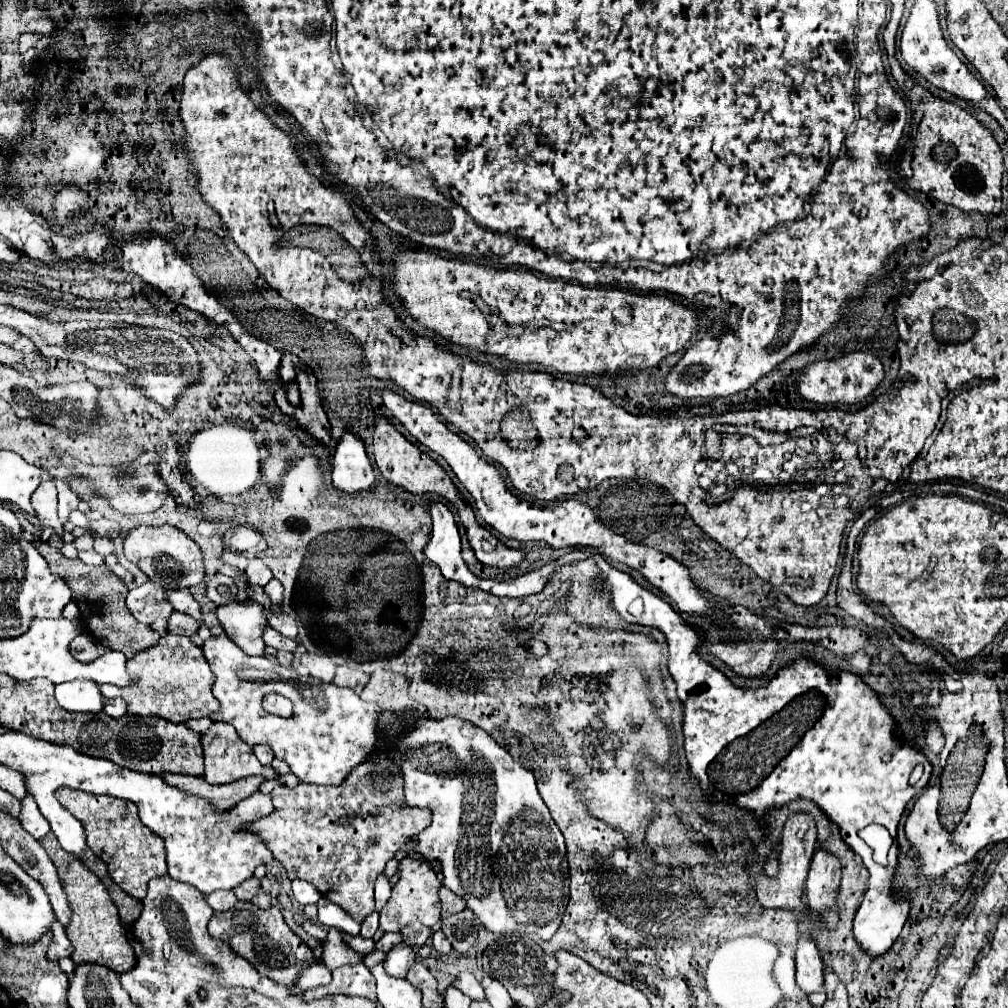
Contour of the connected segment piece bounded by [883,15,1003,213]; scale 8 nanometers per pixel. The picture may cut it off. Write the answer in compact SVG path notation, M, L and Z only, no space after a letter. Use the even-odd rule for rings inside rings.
M895 15L889 19L885 33L883 33L883 47L887 53L887 59L891 63L891 75L897 81L899 89L911 99L911 107L923 111L923 119L917 127L917 135L915 135L915 149L913 149L913 179L905 181L911 189L925 193L931 199L937 199L941 203L953 205L965 213L969 211L977 211L977 213L999 213L1001 209L1001 177L1003 177L1003 155L999 151L997 141L993 139L991 131L985 129L973 115L965 115L965 111L949 101L937 99L937 97L929 97L927 91L923 91L923 87L913 85L911 89L905 89L907 83L907 75L903 71L903 67L897 63L895 59L895 33L899 27L901 15Z

